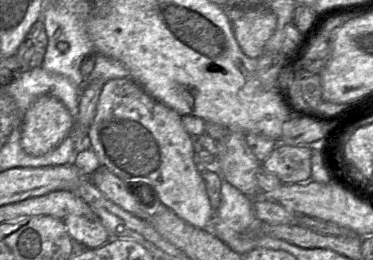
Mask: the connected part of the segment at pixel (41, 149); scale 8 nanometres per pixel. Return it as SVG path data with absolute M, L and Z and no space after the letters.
M38 97L24 113L20 145L31 156L41 156L56 148L72 131L74 120L56 97Z

